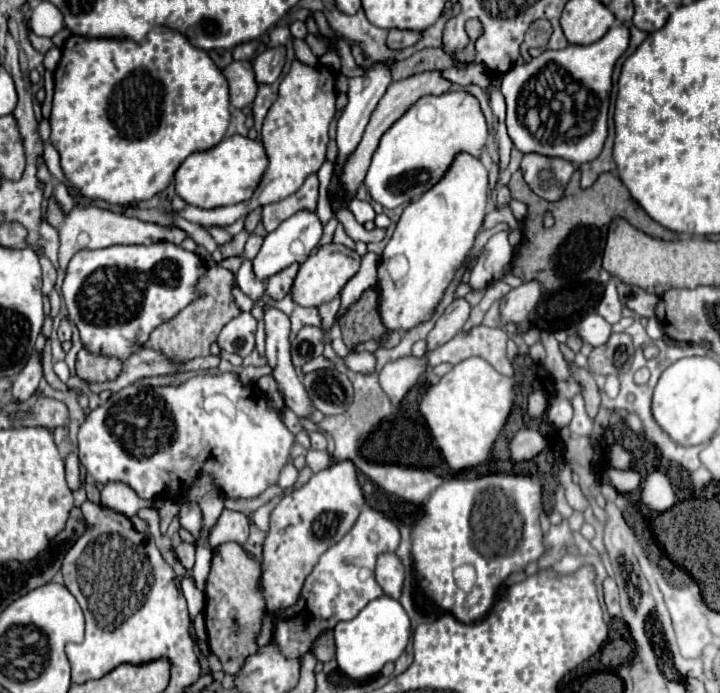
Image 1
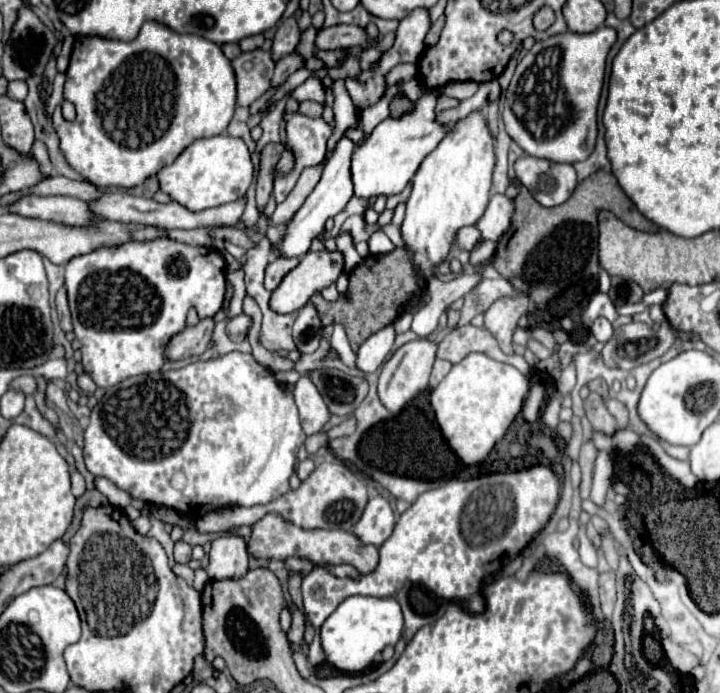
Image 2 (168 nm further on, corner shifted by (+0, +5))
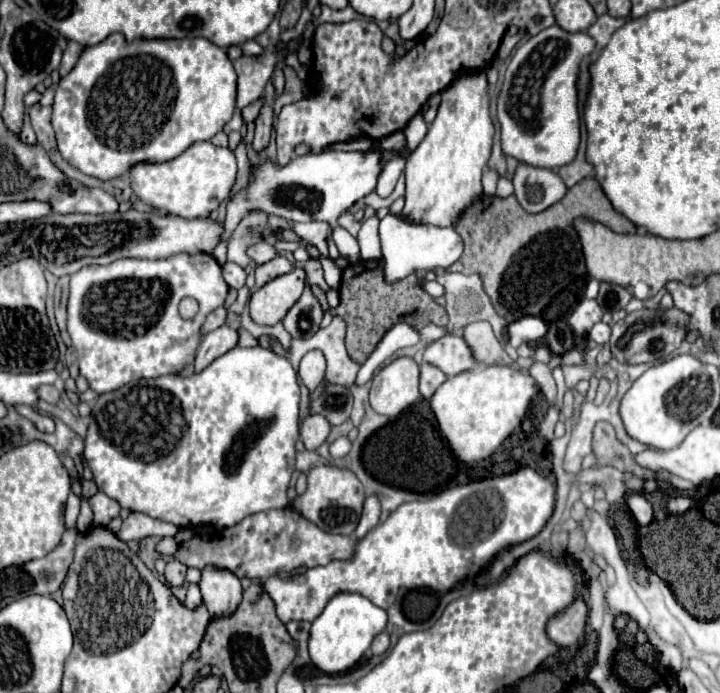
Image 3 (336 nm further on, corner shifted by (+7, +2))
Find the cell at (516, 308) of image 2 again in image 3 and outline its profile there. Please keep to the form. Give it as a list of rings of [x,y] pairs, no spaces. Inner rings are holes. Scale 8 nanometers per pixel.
[[[476,321],[464,327],[462,333],[468,347],[476,355],[476,361],[486,365],[512,365],[514,361],[506,355],[504,345],[494,337],[492,327],[486,321]]]

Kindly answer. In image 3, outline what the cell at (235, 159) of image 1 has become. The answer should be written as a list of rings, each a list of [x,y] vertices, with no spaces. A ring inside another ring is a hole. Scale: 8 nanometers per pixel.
[[[200,141],[188,147],[176,159],[164,163],[136,163],[130,169],[130,183],[134,195],[164,213],[180,215],[184,219],[208,217],[222,201],[230,197],[230,189],[236,181],[234,153],[222,147],[214,147],[210,141]]]

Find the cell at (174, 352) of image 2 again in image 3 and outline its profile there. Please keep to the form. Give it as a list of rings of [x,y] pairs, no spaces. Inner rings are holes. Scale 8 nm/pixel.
[[[218,307],[216,311],[212,311],[208,317],[206,317],[206,323],[204,323],[204,335],[206,333],[210,333],[210,331],[214,331],[216,327],[220,327],[220,325],[224,325],[224,321],[226,321],[226,307]]]

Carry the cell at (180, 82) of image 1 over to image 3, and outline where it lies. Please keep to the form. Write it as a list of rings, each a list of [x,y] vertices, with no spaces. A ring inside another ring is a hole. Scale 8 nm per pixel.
[[[112,33],[102,43],[84,49],[76,67],[60,81],[52,109],[54,109],[52,125],[56,131],[58,151],[62,153],[62,157],[90,177],[114,179],[122,173],[128,173],[134,163],[170,161],[170,159],[178,157],[180,153],[184,153],[190,145],[194,145],[198,141],[210,141],[216,133],[220,133],[222,127],[232,119],[232,113],[236,109],[236,71],[232,67],[232,61],[228,59],[226,51],[222,47],[216,47],[212,41],[208,41],[204,37],[196,37],[196,39],[138,39],[138,41],[128,43],[122,33]]]

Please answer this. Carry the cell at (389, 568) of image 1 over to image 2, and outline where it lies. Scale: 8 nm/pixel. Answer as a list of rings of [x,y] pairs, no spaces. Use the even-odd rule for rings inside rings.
[[[267,514],[257,524],[253,524],[253,540],[247,544],[249,554],[263,558],[285,560],[287,556],[301,556],[319,564],[353,564],[359,572],[371,574],[379,564],[379,552],[375,546],[361,546],[351,532],[343,530],[301,530],[285,522],[279,514]]]

